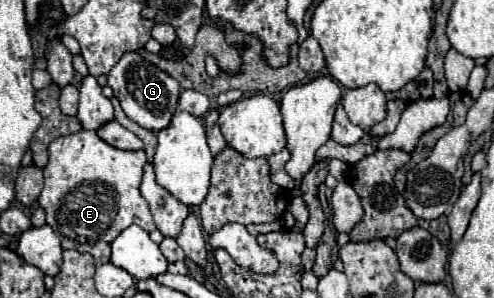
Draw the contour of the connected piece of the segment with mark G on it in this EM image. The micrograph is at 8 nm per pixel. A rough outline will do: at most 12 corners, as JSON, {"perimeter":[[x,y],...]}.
{"perimeter":[[127,52],[107,74],[125,114],[159,132],[179,82]]}

